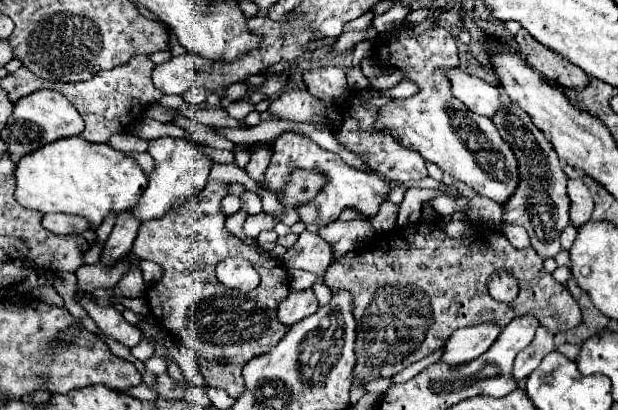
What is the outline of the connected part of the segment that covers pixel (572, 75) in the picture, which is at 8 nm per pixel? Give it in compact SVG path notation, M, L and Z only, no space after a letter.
M524 28L518 30L514 40L518 42L520 54L548 82L554 82L554 84L568 88L568 90L584 90L588 86L590 80L588 80L586 72L582 72L578 66L566 62L560 54L552 52L550 48L546 48L540 42L536 42L534 38L530 38L530 34Z

